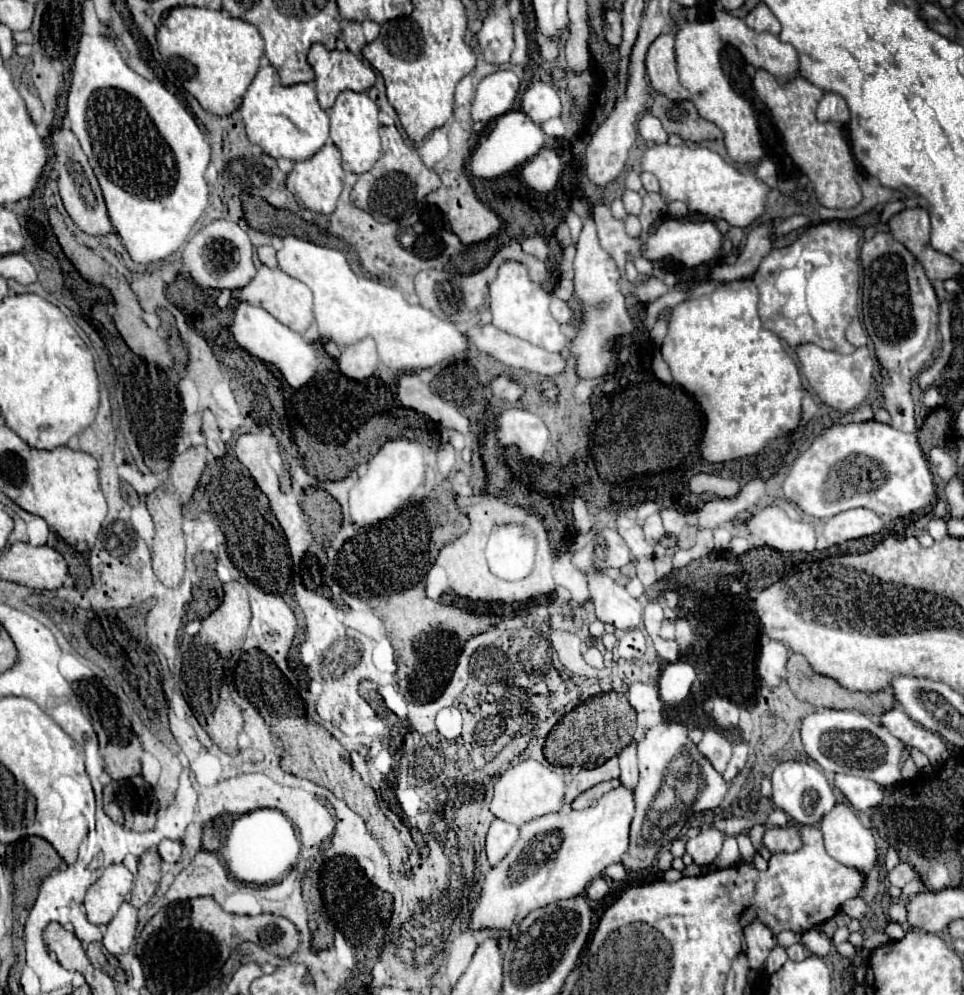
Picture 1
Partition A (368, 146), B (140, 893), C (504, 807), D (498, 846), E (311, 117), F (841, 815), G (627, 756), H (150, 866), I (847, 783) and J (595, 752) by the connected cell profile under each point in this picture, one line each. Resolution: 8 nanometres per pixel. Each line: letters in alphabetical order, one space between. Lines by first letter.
A
B H
C
D
E
F
G
I
J

